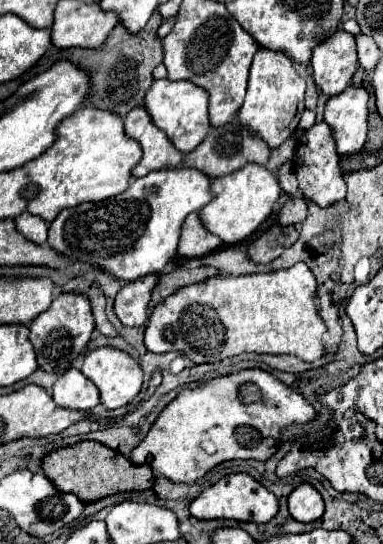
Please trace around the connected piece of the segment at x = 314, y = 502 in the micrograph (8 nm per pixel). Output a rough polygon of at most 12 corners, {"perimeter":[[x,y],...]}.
{"perimeter":[[303,483],[289,495],[289,513],[301,523],[325,513],[323,497]]}

